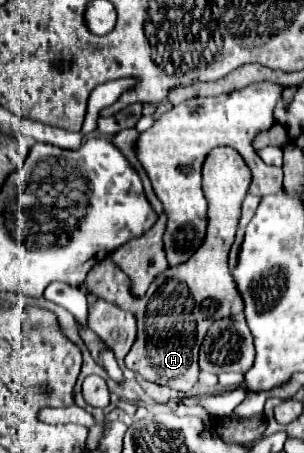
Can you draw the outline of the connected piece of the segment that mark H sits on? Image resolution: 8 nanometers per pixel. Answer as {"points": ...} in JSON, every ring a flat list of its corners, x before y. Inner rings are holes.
{"points":[[224,146,224,148,214,148,208,152,208,156,202,164,202,190,204,190,204,198,208,202,208,230,206,230,204,242,198,246,196,254,192,254,192,258,188,258,188,262,182,262,180,266,172,266,164,274,158,274,154,278,154,282,150,284,148,292,144,294,144,298,138,298,132,294,130,278,124,272,120,272,118,266,112,266,108,260,102,260,100,264,96,264,88,272,84,286,82,286,82,292,86,296,94,294,100,300,116,302,118,306,132,310,132,314,136,316,138,336,136,336,132,350,126,356,126,366,130,370,134,370,136,374,144,376,146,380,168,386,168,388,176,386,176,390,188,392,196,384,198,350,200,350,200,344,202,344,202,338,204,338,208,326,218,318,226,318,230,314,238,314,244,310,242,298,240,298,236,284,234,284,230,270,228,270,228,250,230,250,234,234,236,234,236,224,240,218,240,206,242,206,242,200,246,196,248,184,250,184,250,170,234,148],[190,282,198,282,198,294,194,292,194,288,190,288]]}

